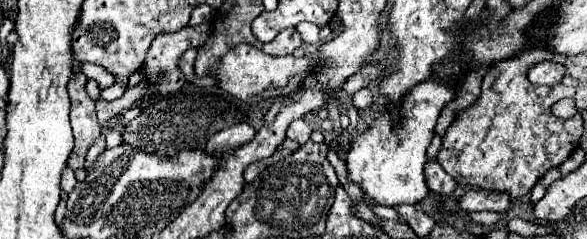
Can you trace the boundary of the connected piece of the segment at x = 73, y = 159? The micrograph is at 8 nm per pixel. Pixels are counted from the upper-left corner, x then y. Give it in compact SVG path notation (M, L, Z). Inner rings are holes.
M74 73L70 83L68 83L68 93L70 93L70 101L72 101L72 109L70 109L70 121L72 121L72 129L74 129L74 151L68 159L68 167L78 169L84 167L84 157L86 151L94 145L94 141L100 137L100 125L96 119L96 111L94 111L94 101L88 97L86 93L86 75L82 73Z

